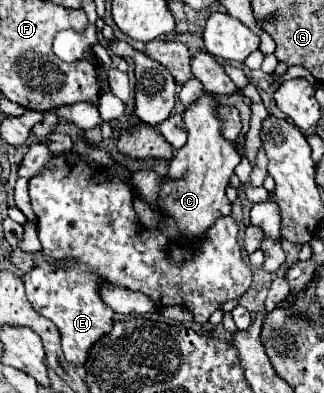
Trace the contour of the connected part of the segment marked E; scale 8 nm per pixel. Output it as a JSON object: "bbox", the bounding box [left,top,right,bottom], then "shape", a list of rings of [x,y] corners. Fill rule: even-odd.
{"bbox":[25,152,251,366],"shape":[[[69,152],[69,154],[55,156],[39,176],[29,180],[29,196],[31,196],[31,206],[39,220],[37,234],[43,244],[43,250],[37,254],[35,270],[25,274],[25,292],[31,306],[39,314],[55,322],[55,326],[61,332],[65,358],[75,366],[81,366],[87,360],[89,348],[103,334],[107,334],[113,324],[113,310],[105,306],[97,294],[101,280],[129,290],[143,292],[157,304],[157,308],[171,306],[171,304],[183,306],[195,314],[195,322],[199,324],[205,324],[213,314],[213,310],[221,308],[223,302],[241,298],[251,286],[251,266],[245,264],[241,258],[241,248],[237,244],[237,224],[233,222],[231,216],[219,218],[209,228],[209,232],[199,242],[193,244],[193,250],[195,250],[193,258],[185,260],[183,264],[171,264],[169,250],[175,244],[179,244],[177,242],[179,232],[175,230],[173,222],[163,214],[157,216],[125,182],[121,180],[95,182],[93,180],[95,172],[97,172],[97,166]],[[41,254],[47,254],[59,260],[73,256],[75,260],[79,260],[79,268],[53,268],[41,258]]]}

